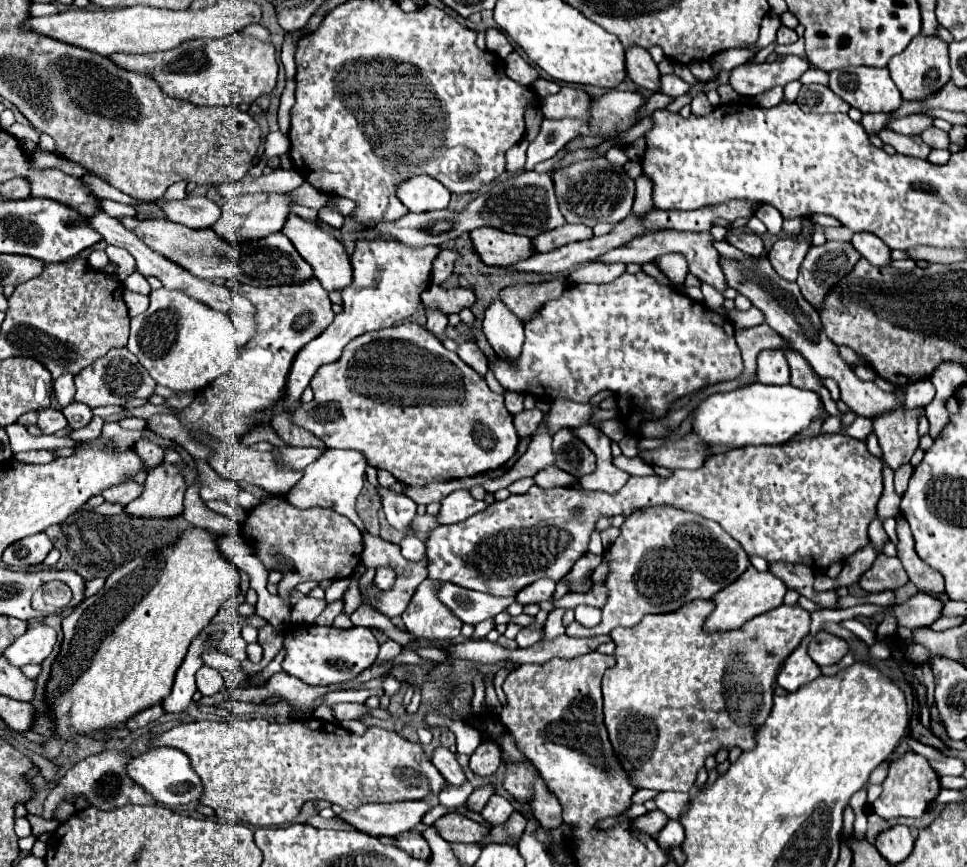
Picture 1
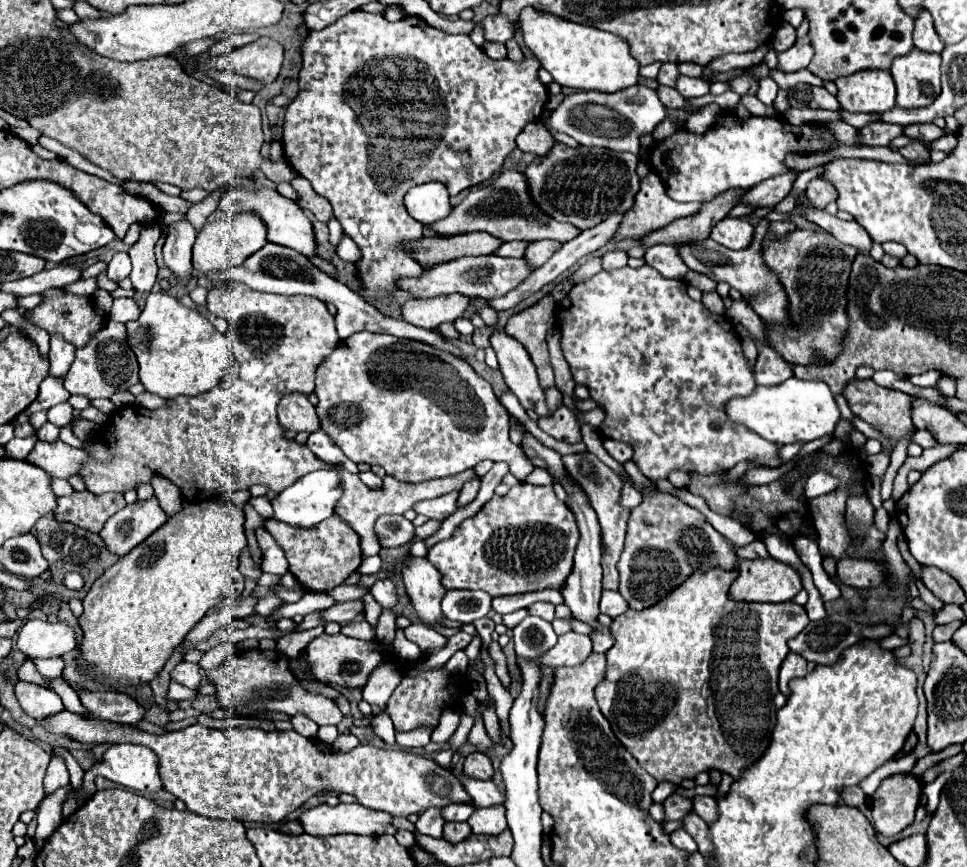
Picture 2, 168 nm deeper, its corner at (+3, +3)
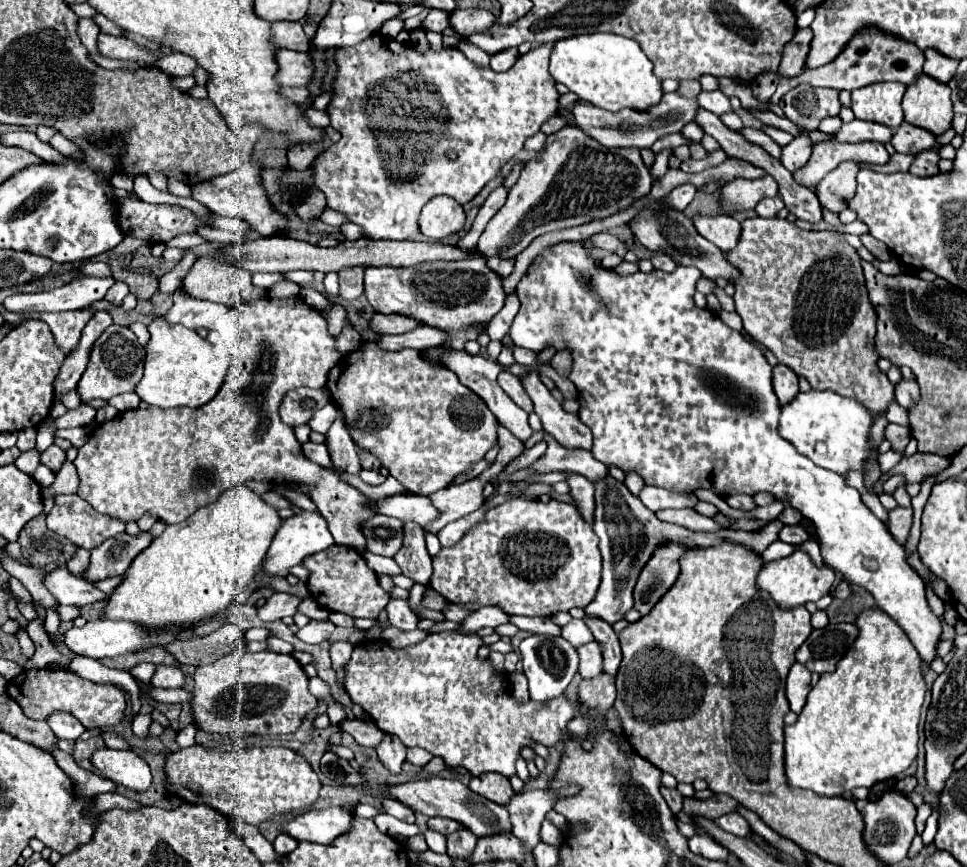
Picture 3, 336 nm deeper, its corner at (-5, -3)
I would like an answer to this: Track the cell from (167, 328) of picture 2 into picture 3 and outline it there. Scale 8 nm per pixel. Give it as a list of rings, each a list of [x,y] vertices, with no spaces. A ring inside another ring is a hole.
[[[157,316],[149,324],[151,340],[145,346],[145,372],[135,392],[147,404],[161,408],[175,406],[191,406],[199,408],[215,398],[229,370],[229,358],[221,358],[215,354],[213,344],[201,338],[195,330],[183,328],[179,324],[171,324],[165,316]]]

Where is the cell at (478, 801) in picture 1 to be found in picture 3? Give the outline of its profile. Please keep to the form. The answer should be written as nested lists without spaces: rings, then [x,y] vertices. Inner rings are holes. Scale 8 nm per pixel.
[[[429,818],[429,828],[437,830],[437,832],[441,832],[445,836],[449,836],[451,832],[461,830],[463,826],[459,826],[459,822],[455,822],[455,820],[447,820],[447,818]]]

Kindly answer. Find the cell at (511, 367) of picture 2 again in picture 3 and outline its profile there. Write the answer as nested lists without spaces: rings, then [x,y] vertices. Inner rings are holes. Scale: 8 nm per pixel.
[[[527,372],[519,378],[525,392],[533,400],[535,414],[541,418],[543,430],[551,434],[559,444],[567,448],[587,448],[591,450],[593,434],[591,430],[579,420],[577,414],[569,414],[561,408],[561,404],[551,396],[547,386],[541,382],[539,374]]]

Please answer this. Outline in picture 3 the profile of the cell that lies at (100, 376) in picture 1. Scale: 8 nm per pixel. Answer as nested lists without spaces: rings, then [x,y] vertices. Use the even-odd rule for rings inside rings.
[[[117,324],[109,326],[95,340],[91,354],[89,354],[87,370],[83,372],[83,376],[77,384],[77,394],[81,396],[81,402],[89,402],[95,398],[109,400],[117,394],[133,392],[143,376],[143,358],[145,358],[145,350],[139,344],[137,336],[127,326],[117,326]]]

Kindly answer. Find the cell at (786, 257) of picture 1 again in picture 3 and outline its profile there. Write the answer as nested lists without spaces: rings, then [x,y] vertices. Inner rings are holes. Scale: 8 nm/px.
[[[841,162],[831,174],[823,178],[817,186],[817,196],[823,208],[839,214],[841,210],[847,208],[849,196],[855,194],[855,176],[859,172],[857,162]]]

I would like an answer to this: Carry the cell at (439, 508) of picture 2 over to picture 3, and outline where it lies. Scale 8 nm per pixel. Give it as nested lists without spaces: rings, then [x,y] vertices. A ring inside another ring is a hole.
[[[415,494],[389,496],[375,502],[373,506],[379,510],[379,514],[393,516],[403,522],[417,522],[419,526],[427,526],[429,522],[441,516],[441,512],[435,506],[431,506],[431,500],[427,496],[415,496]]]

